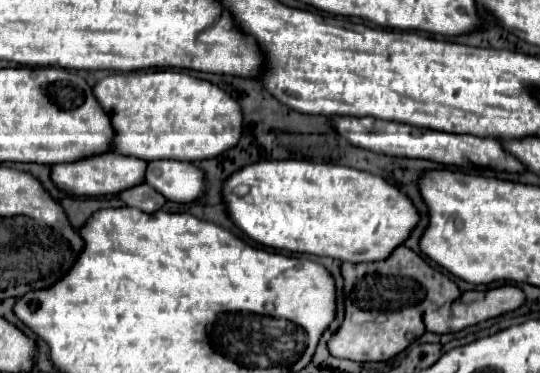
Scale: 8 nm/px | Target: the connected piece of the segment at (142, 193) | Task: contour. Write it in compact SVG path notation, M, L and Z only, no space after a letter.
M140 184L130 190L124 190L120 194L120 198L126 206L134 206L134 208L138 208L142 212L150 212L150 214L162 210L166 204L166 198L162 194L158 194L158 190L154 190L148 184Z

